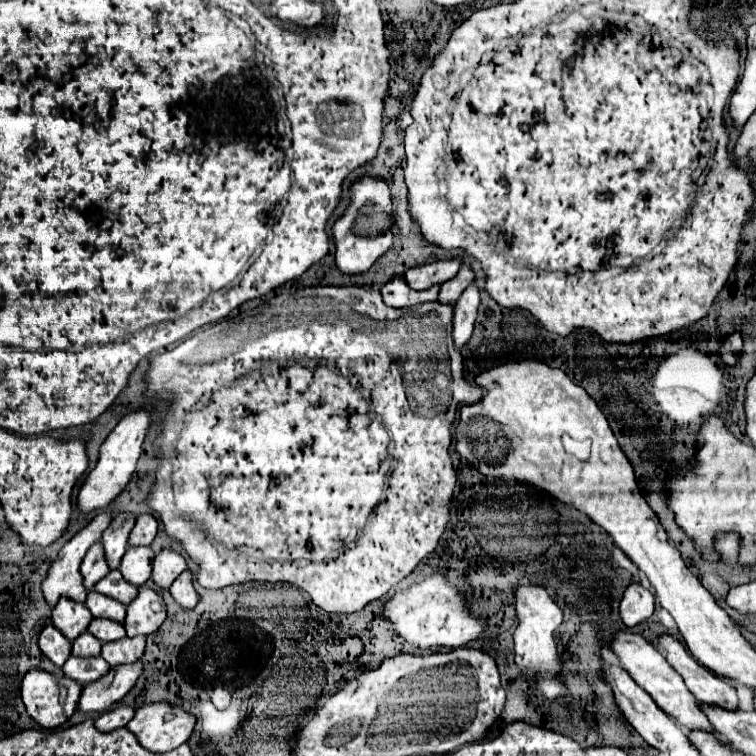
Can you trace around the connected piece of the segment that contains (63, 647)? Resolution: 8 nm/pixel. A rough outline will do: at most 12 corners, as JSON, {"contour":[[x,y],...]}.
{"contour":[[46,624],[38,644],[56,666],[72,652],[70,640]]}

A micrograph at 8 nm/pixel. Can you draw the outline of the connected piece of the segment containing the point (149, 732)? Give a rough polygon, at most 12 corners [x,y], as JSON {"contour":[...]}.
{"contour":[[172,702],[136,710],[128,730],[148,750],[186,742],[196,718]]}

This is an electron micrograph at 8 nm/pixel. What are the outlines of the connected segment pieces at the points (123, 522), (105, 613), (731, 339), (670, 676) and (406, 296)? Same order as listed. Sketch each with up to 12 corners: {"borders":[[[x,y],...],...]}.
{"borders":[[[116,514],[102,536],[110,568],[128,548],[136,516]],[[94,590],[86,606],[94,618],[124,622],[126,606]],[[734,330],[724,336],[718,358],[734,366],[742,352],[742,334]],[[616,630],[622,668],[684,728],[714,730],[680,674],[640,634]],[[392,278],[382,290],[388,306],[410,308],[438,298],[440,284],[414,290],[404,278]]]}

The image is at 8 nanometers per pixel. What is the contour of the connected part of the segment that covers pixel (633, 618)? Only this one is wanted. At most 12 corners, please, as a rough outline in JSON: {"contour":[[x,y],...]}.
{"contour":[[630,584],[620,602],[626,626],[648,620],[654,594],[642,584]]}

